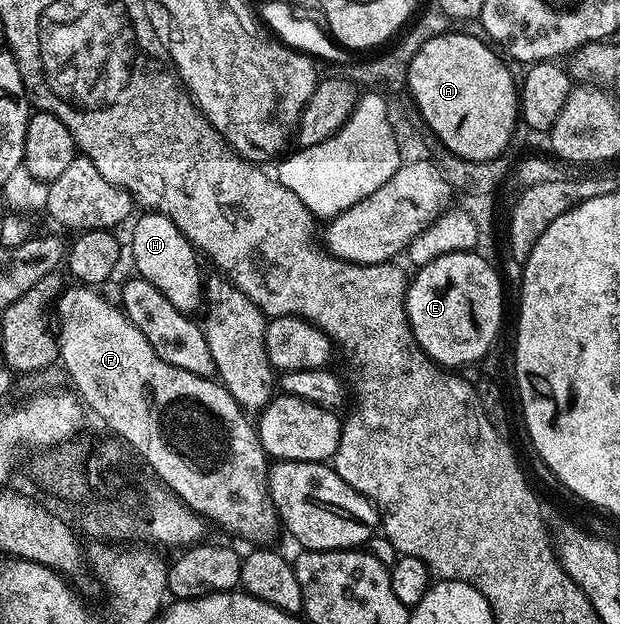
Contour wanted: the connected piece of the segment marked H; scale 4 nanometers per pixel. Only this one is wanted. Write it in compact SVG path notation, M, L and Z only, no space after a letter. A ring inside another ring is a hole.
M143 213L139 220L136 218L130 224L131 227L131 259L135 262L138 278L149 281L161 293L165 293L165 297L169 297L169 301L173 301L173 305L178 311L184 313L195 313L200 310L201 298L204 296L205 289L201 284L201 275L199 279L199 265L195 261L197 256L196 248L191 246L191 242L181 233L181 229L177 229L177 225L173 225L173 221L169 221L158 213Z

